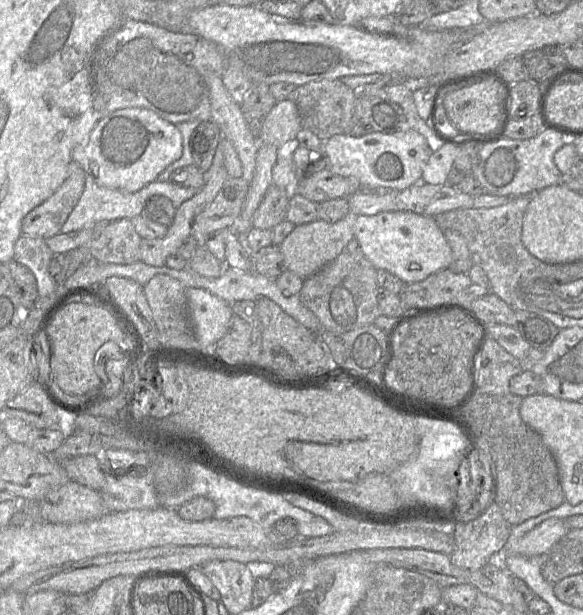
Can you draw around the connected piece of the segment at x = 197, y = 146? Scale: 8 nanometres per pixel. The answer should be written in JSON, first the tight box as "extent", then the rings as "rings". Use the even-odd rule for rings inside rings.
{"extent":[190,120,221,172],"rings":[[[213,120],[201,122],[192,132],[190,150],[194,165],[202,172],[211,167],[221,138],[221,129]]]}

